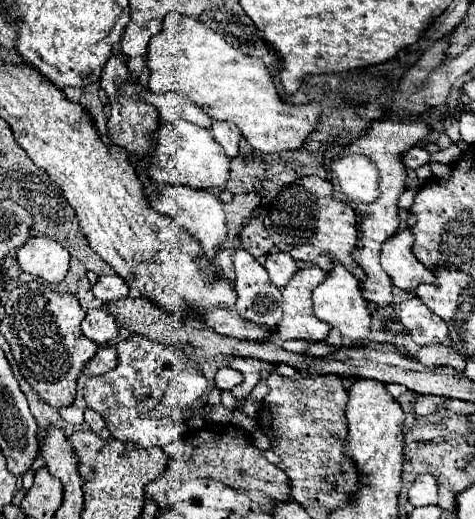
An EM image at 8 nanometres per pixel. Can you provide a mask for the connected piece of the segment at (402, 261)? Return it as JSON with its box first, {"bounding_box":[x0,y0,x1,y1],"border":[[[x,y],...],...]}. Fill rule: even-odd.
{"bounding_box":[382,229,434,291],"border":[[[406,229],[398,231],[396,235],[388,237],[382,243],[382,269],[390,275],[392,285],[404,291],[414,291],[416,285],[434,281],[434,275],[428,267],[424,267],[412,253],[412,233]]]}

